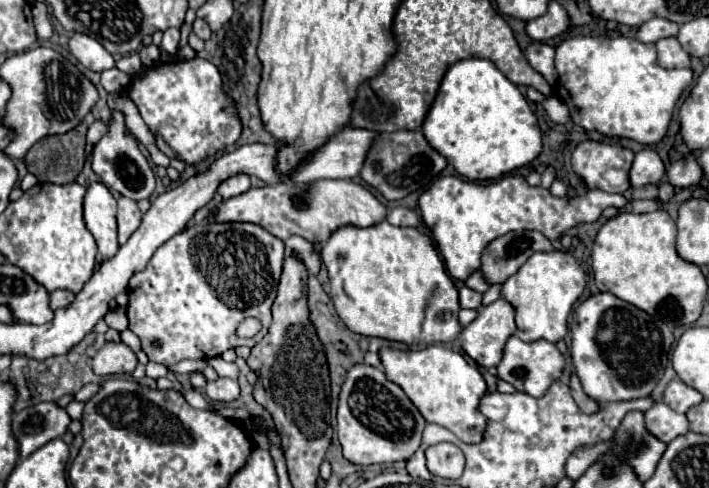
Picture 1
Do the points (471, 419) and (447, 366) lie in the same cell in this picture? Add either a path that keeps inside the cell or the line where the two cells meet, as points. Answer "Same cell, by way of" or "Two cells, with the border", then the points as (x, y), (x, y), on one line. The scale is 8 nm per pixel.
Same cell, by way of (457, 409)

